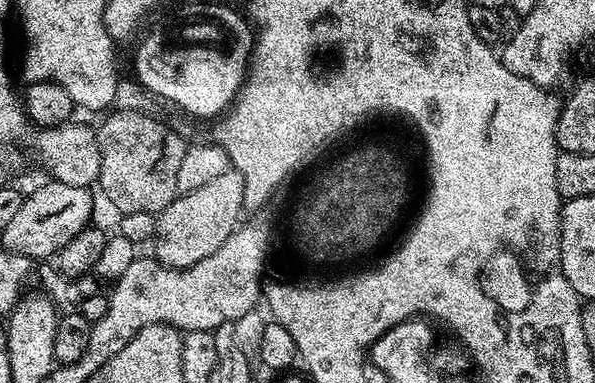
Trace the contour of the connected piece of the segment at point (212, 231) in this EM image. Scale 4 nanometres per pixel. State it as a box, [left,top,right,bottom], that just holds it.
[153,168,245,269]

